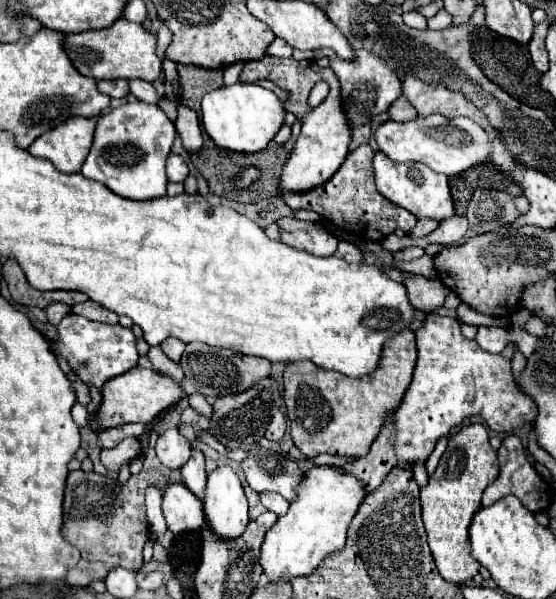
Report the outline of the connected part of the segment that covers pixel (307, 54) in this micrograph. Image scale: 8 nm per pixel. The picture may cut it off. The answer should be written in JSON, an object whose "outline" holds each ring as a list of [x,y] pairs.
{"outline":[[[294,49],[292,55],[296,60],[318,60],[324,56],[331,60],[331,68],[339,76],[343,108],[345,108],[345,114],[347,114],[347,118],[349,118],[353,128],[363,124],[365,120],[385,112],[391,106],[391,102],[401,96],[401,80],[397,78],[397,74],[389,68],[389,64],[381,56],[377,56],[377,54],[369,52],[369,50],[355,50],[355,58],[353,60],[341,60],[341,58],[337,58],[336,53],[331,49],[316,51]]]}

